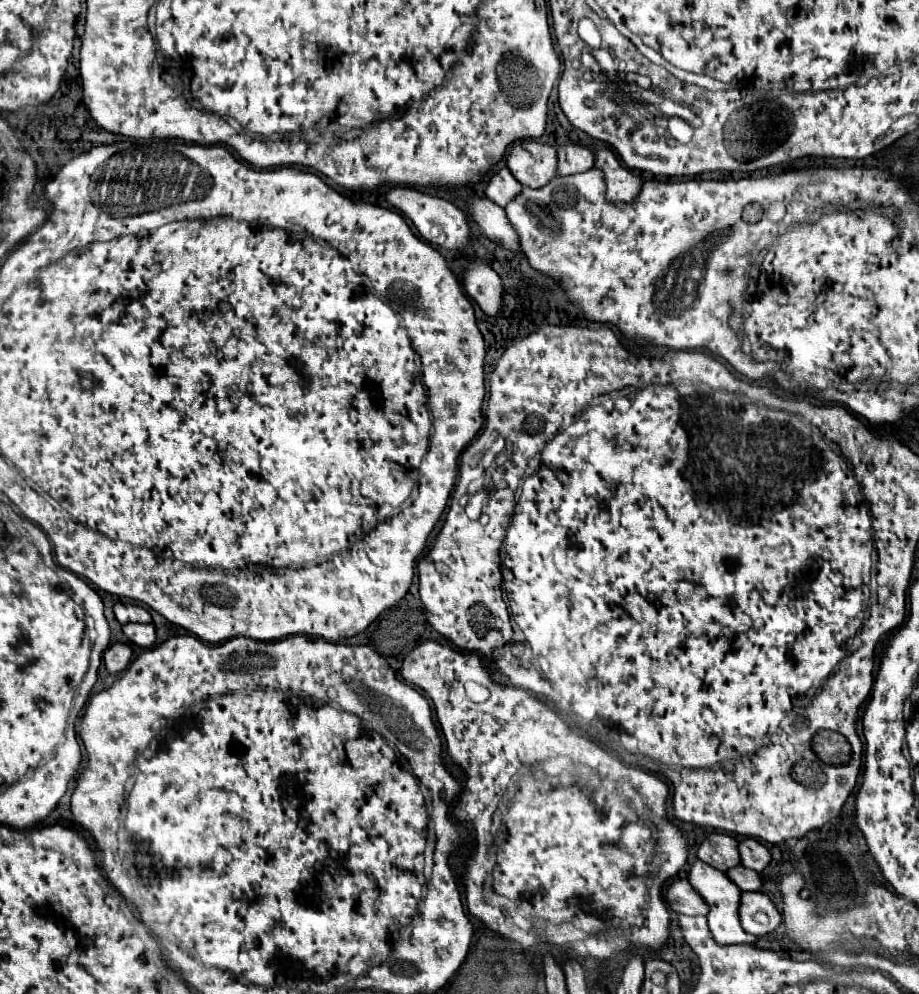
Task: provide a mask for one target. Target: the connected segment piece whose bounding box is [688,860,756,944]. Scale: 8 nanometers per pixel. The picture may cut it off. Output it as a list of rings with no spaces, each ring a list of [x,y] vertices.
[[[696,860],[688,872],[688,882],[694,886],[694,890],[704,898],[708,904],[708,928],[718,944],[750,944],[756,942],[756,936],[750,936],[748,932],[742,930],[740,920],[738,920],[738,900],[742,890],[720,870],[704,864],[702,860]]]

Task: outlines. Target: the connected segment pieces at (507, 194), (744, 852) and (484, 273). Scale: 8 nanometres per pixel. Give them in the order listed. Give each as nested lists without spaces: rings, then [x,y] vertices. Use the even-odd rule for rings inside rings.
[[[502,166],[490,178],[490,182],[488,182],[488,186],[486,186],[484,192],[498,206],[506,206],[520,190],[522,190],[522,184],[518,184],[518,180],[514,180],[512,172],[506,166]]]
[[[744,838],[744,840],[740,840],[738,850],[740,850],[742,866],[746,866],[746,868],[750,868],[750,870],[762,872],[762,870],[768,866],[768,862],[770,862],[770,852],[768,852],[768,848],[762,846],[762,844],[758,844],[758,840]]]
[[[470,264],[462,274],[466,292],[478,302],[478,306],[490,314],[498,316],[502,308],[502,282],[500,276],[488,264]]]

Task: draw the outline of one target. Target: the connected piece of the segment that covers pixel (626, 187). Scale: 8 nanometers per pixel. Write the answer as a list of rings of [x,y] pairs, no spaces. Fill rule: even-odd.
[[[602,148],[596,152],[596,168],[606,180],[606,200],[612,204],[632,204],[642,190],[644,180],[626,168],[612,150]]]

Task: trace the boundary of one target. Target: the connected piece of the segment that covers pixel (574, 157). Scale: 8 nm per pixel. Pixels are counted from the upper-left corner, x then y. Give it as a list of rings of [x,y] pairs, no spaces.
[[[562,144],[558,146],[558,174],[578,174],[594,166],[594,154],[582,144]]]

